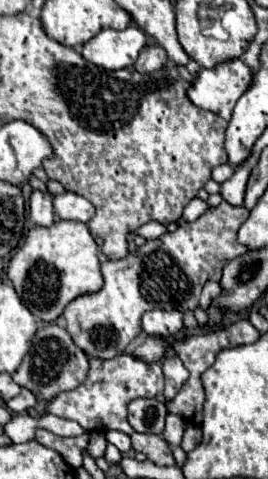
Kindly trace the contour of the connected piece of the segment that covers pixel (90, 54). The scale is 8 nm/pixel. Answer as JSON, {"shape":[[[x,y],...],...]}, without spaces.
{"shape":[[[138,26],[124,30],[104,28],[82,46],[82,58],[108,70],[132,68],[144,46],[146,34]]]}

